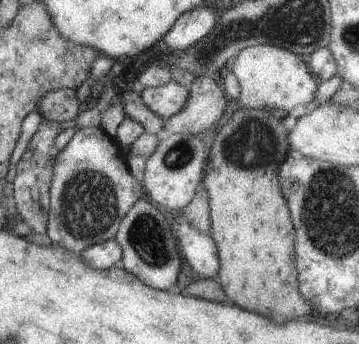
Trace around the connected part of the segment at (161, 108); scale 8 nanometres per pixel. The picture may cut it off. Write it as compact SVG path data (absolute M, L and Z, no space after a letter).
M171 78L160 87L144 87L140 97L151 112L166 119L181 110L186 101L186 91L187 87L179 85Z

